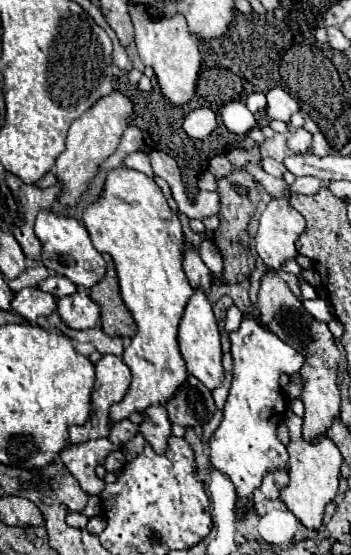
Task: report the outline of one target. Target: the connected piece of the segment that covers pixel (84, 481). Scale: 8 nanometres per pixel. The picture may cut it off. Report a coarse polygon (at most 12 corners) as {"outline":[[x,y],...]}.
{"outline":[[98,438],[68,448],[60,458],[86,494],[106,482],[94,470],[116,446]]}

